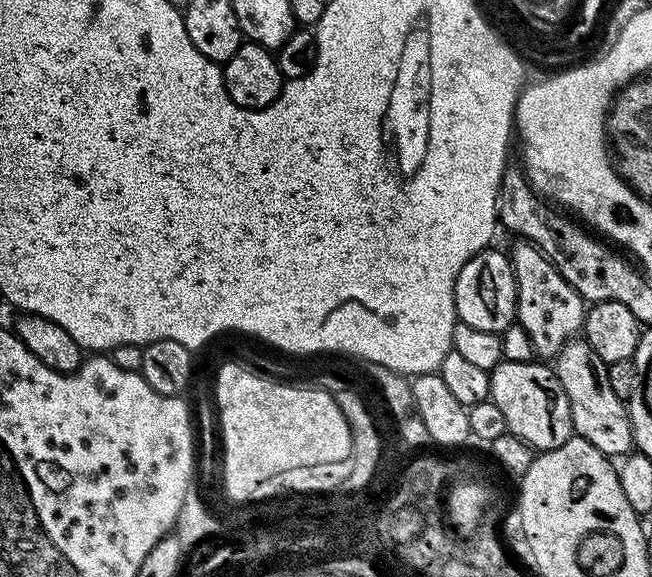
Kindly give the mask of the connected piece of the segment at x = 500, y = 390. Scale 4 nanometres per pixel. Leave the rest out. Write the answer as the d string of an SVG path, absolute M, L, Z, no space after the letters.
M501 360L498 366L490 374L490 398L498 410L502 410L506 418L506 426L509 432L513 432L522 442L526 442L537 453L549 452L566 441L571 440L572 419L570 418L570 402L566 402L566 390L562 390L562 382L558 382L555 371L548 368L544 362L510 362Z

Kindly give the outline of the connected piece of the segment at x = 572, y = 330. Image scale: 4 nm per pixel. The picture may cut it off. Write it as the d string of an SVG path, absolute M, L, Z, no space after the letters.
M522 239L515 243L510 248L510 259L516 279L516 320L530 334L537 357L555 358L568 340L581 335L586 302L534 245Z

